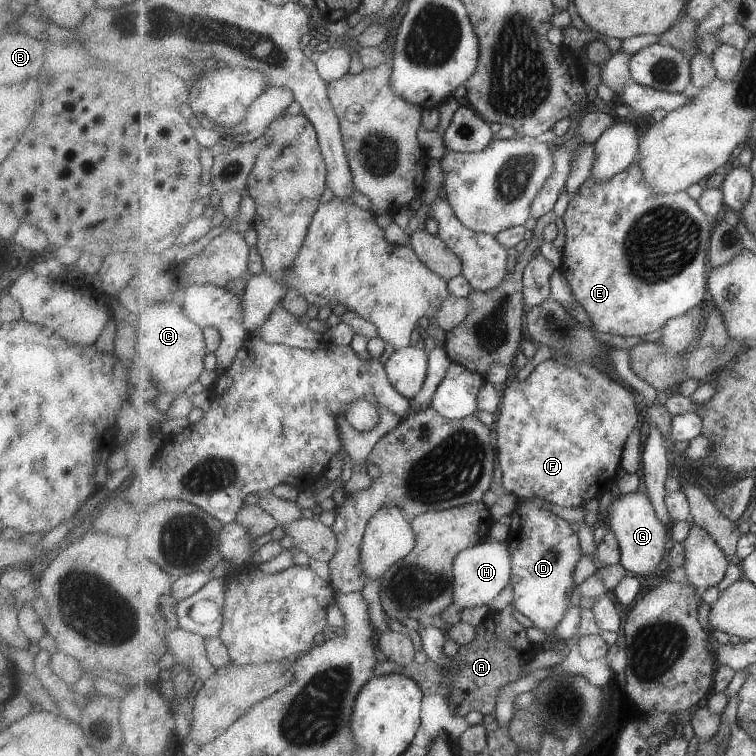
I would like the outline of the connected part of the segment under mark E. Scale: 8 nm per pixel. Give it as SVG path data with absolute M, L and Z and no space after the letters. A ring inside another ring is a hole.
M637 162L621 170L619 174L607 178L605 182L595 182L593 176L589 176L577 194L570 197L569 208L564 218L565 225L565 243L562 250L561 272L565 277L577 304L583 308L593 323L593 329L597 332L607 332L607 334L616 334L619 336L639 336L642 338L653 338L659 329L671 320L684 315L687 310L697 310L709 297L708 280L709 280L709 246L715 228L713 218L705 214L701 208L700 202L691 198L686 190L675 192L675 194L657 194L653 186L645 183L645 174Z

